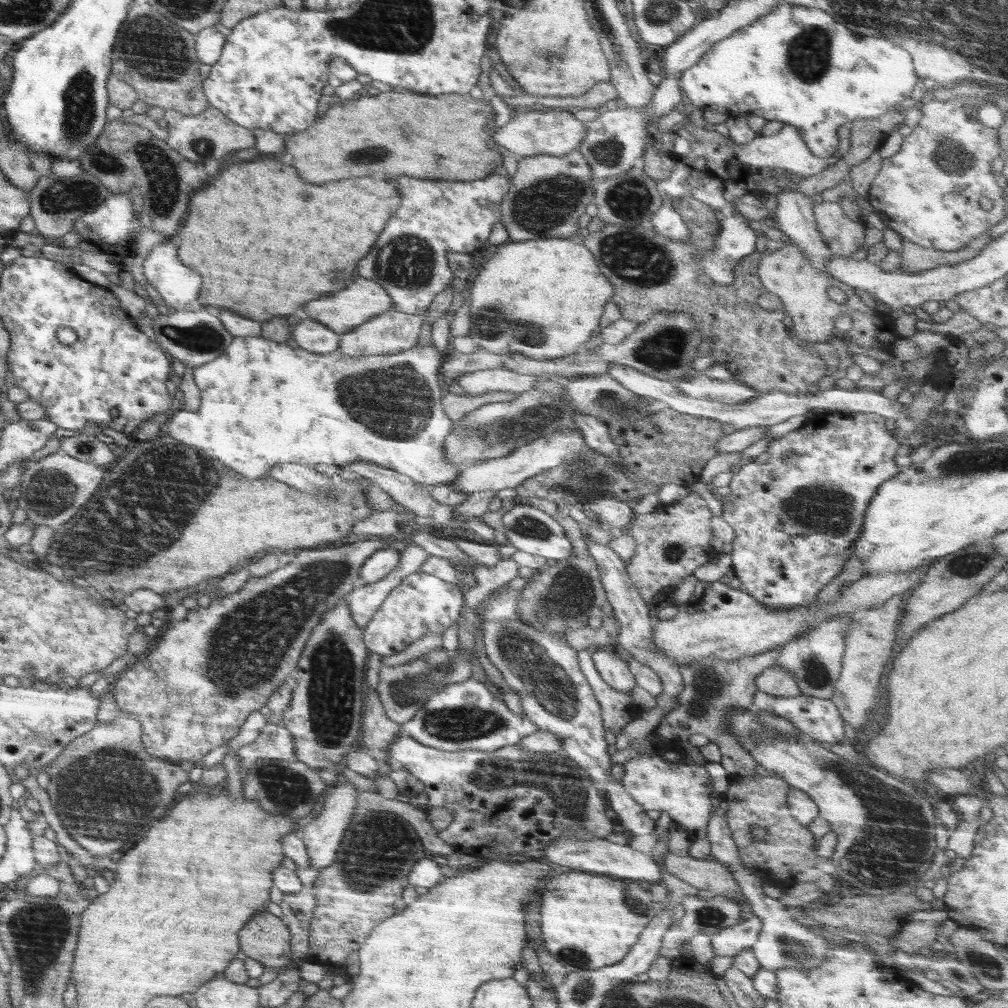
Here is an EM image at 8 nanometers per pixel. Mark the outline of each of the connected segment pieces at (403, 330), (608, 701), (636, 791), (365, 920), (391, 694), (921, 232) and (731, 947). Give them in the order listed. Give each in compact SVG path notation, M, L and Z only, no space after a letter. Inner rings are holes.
M392 306L390 310L377 314L364 324L341 335L337 349L342 354L354 358L374 354L396 354L400 350L408 350L417 344L423 321L421 315L406 314Z
M591 648L578 650L579 665L601 706L602 726L617 737L622 734L622 727L630 724L642 712L635 707L630 693L616 690L604 682L593 663L592 653Z
M654 731L650 732L648 737L634 741L631 746L646 751L642 751L638 757L623 763L625 769L621 781L624 790L639 805L642 805L644 810L668 812L671 820L683 827L692 840L696 840L700 835L706 837L713 805L710 801L709 790L706 788L706 784L711 783L711 778L705 766L699 767L686 761L686 755L680 750L679 745L673 742L667 743ZM651 746L652 749L647 749ZM668 750L678 751L682 758L677 763L666 763L662 755Z
M358 808L345 830L334 862L319 870L320 874L311 887L316 897L316 904L309 924L309 958L304 959L304 963L321 965L322 962L328 962L342 966L349 954L358 953L372 932L372 928L394 914L395 909L392 905L401 898L402 890L408 886L408 873L415 862L428 855L412 825L398 814L371 812Z
M441 647L430 651L426 655L406 662L406 664L388 666L381 665L378 674L377 693L386 716L395 723L408 722L424 706L425 701L433 692L439 692L444 686L458 684L472 677L473 654L468 649L458 649L456 655L449 659L446 651Z
M958 94L958 97L946 101L933 99L923 105L920 108L918 126L903 138L898 153L883 159L878 174L868 187L866 197L880 220L904 239L929 249L958 250L981 234L988 233L992 226L1005 219L1005 194L1003 188L996 183L996 176L990 171L992 160L1004 153L998 145L997 129L978 122L977 112L966 108L966 96ZM980 198L990 198L992 208L982 209L978 203Z
M747 915L740 924L720 930L712 936L712 947L716 956L734 957L742 950L754 946L755 936L761 932L763 922L760 917Z

